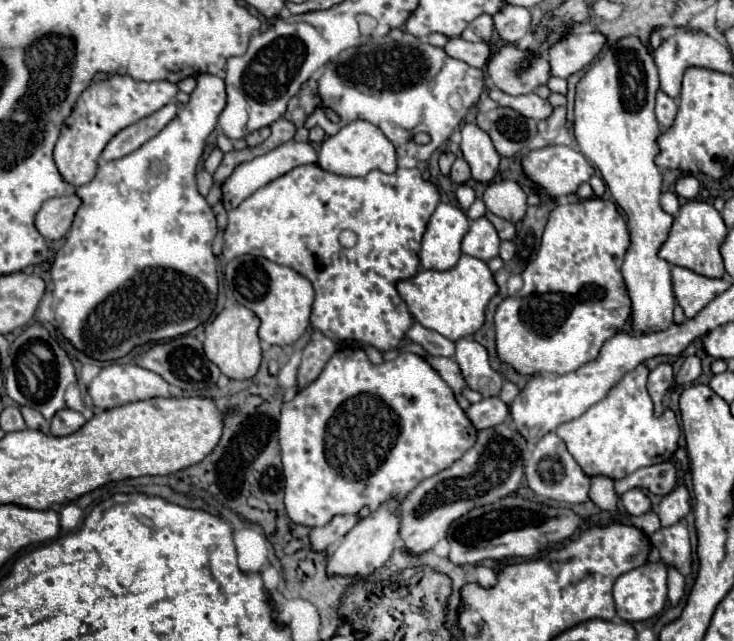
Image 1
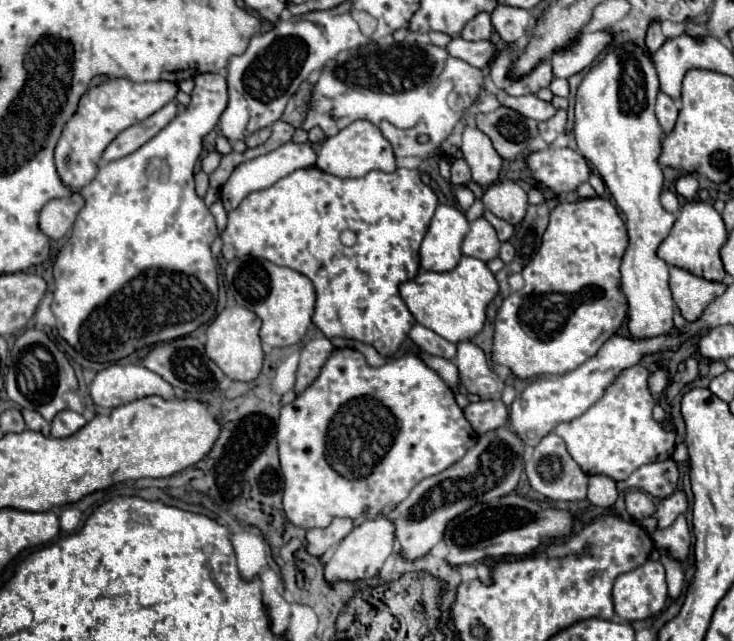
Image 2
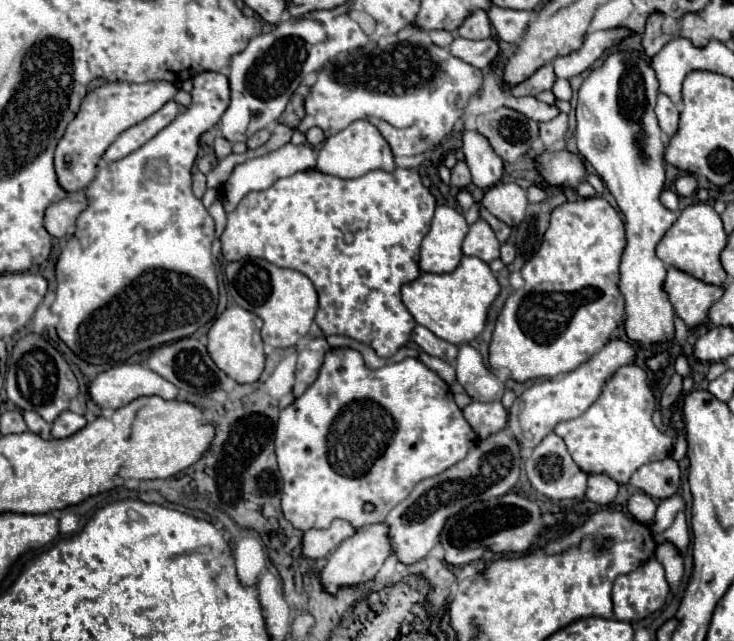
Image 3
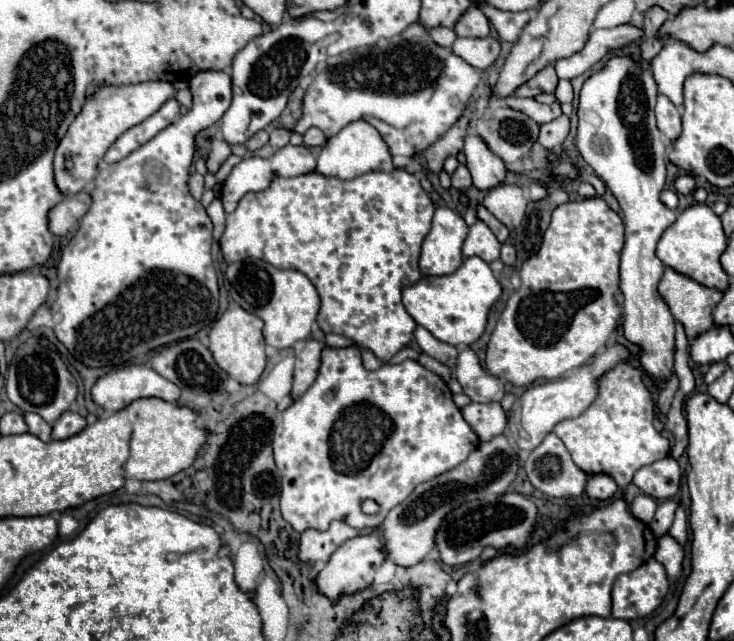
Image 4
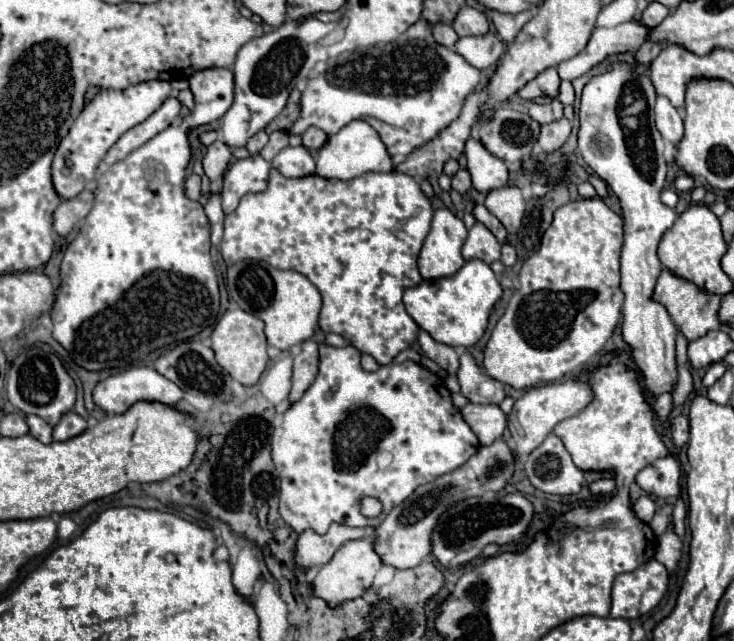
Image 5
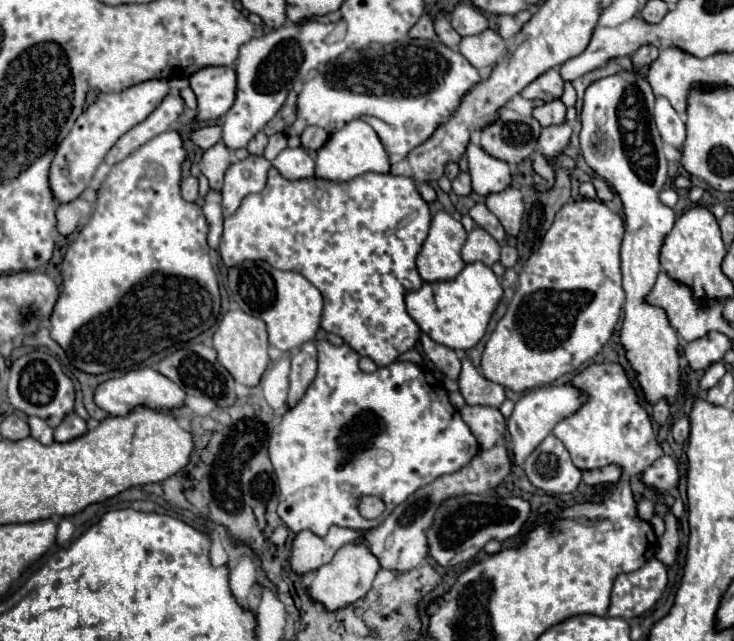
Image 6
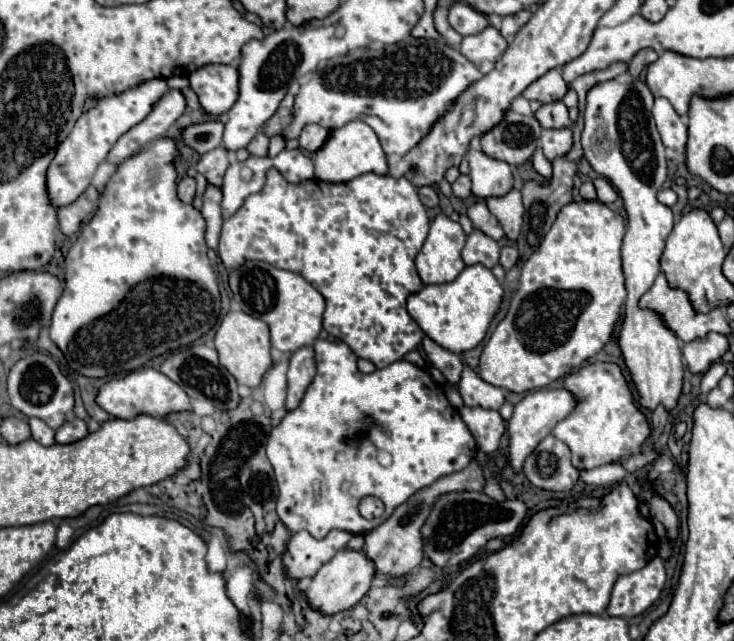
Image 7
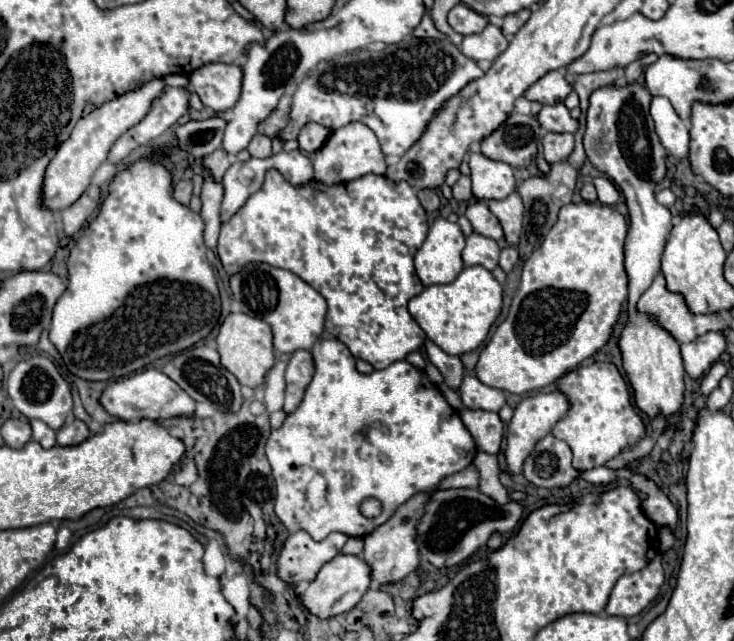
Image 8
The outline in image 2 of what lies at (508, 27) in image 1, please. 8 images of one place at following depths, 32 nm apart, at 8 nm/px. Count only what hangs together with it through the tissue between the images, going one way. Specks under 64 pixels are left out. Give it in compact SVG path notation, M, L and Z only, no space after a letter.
M498 6L498 8L494 8L490 18L492 18L492 26L500 34L500 38L508 44L514 44L516 40L520 40L528 32L532 14L522 8Z

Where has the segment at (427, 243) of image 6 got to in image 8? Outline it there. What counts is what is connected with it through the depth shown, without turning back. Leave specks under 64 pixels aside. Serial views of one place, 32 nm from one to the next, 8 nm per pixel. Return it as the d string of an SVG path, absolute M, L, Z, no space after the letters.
M438 218L414 256L414 266L424 286L450 284L462 272L462 248L464 234L458 224Z

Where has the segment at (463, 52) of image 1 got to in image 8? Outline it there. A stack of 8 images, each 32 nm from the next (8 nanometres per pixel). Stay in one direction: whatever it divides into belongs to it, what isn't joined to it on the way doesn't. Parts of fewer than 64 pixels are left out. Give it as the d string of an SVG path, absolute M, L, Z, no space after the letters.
M488 24L482 32L464 36L460 50L476 62L480 60L492 62L500 52L504 52L506 46L508 46L508 38L502 34L502 28L496 24Z

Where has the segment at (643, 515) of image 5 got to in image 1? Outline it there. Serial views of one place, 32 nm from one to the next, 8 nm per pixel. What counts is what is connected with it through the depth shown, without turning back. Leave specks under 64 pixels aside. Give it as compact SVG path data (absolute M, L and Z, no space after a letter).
M632 488L632 490L624 492L624 494L620 494L620 498L624 500L624 506L632 516L642 516L642 514L652 510L652 504L650 504L650 500L648 500L644 490Z

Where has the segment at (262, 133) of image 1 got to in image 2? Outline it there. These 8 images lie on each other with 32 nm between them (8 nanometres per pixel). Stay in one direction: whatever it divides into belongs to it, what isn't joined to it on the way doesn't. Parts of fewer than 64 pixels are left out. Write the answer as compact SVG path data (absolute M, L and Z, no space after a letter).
M262 128L262 130L258 130L258 132L254 132L252 136L248 136L248 140L246 140L246 144L248 144L248 148L256 148L256 146L260 146L260 144L264 144L266 140L270 138L270 128Z

